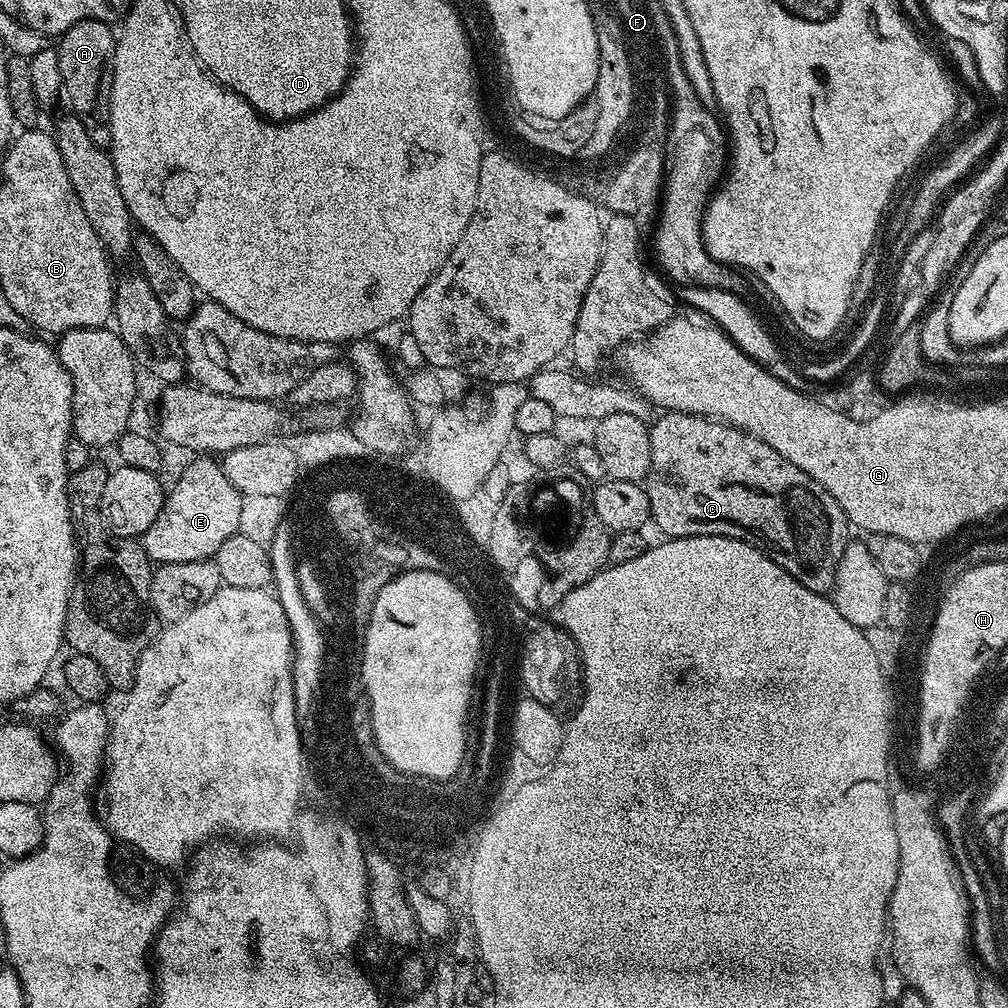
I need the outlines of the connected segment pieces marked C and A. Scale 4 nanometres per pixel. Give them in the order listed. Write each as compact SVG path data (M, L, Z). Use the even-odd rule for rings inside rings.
M665 411L656 421L654 420L650 424L650 470L646 481L646 491L652 511L651 523L653 525L656 523L665 532L663 534L665 537L729 536L735 540L747 540L766 552L768 559L778 562L778 566L782 566L782 570L786 570L786 574L798 578L798 582L802 582L802 586L806 586L806 590L831 593L838 570L838 562L842 558L842 550L846 550L846 546L850 542L848 515L842 510L842 506L838 506L838 502L834 502L831 494L822 490L822 486L818 486L818 482L814 482L814 478L810 478L802 470L798 470L798 466L794 466L794 462L782 458L782 454L778 454L778 450L766 446L766 442L754 438L740 428L733 428L730 424L706 416L695 416L689 412Z
M83 20L59 37L55 45L58 54L58 70L62 70L63 95L68 96L68 104L79 116L86 134L90 134L94 146L108 150L112 147L108 107L110 106L110 86L114 82L114 54L117 33L106 20Z

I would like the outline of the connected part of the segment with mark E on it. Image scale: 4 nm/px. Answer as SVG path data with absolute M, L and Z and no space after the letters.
M208 454L192 458L172 488L170 484L158 518L154 518L150 530L143 534L142 543L148 559L161 565L215 557L218 546L239 533L244 499L234 482L226 478L219 459Z

